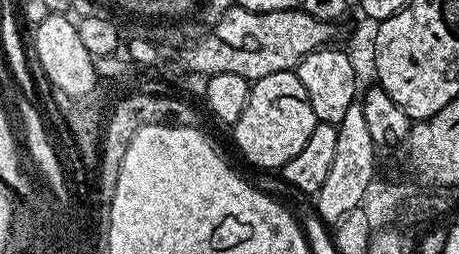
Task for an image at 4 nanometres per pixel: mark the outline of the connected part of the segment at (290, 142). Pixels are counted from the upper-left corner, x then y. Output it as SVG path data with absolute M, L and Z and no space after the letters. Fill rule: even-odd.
M295 70L270 73L249 86L246 109L242 109L242 117L234 124L236 147L244 154L245 161L256 167L283 169L286 161L310 141L317 122L314 109L310 109L310 97L306 97L306 88Z

